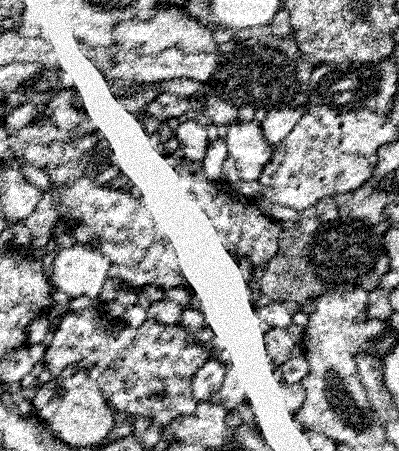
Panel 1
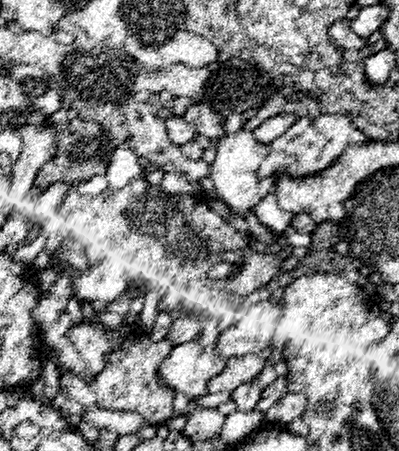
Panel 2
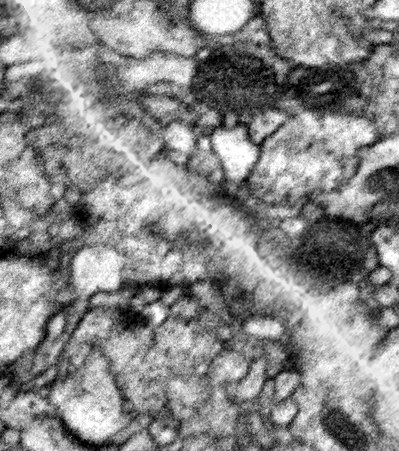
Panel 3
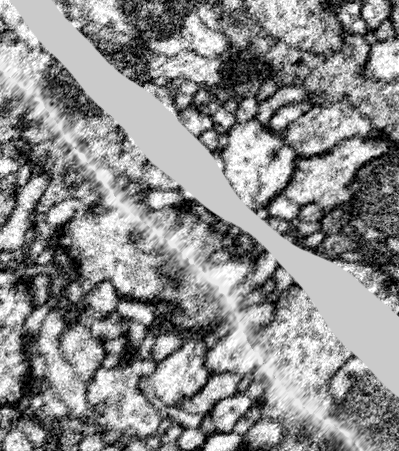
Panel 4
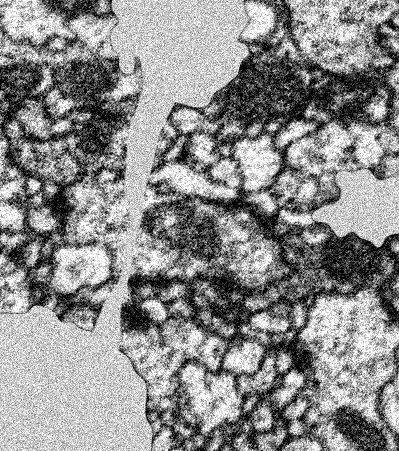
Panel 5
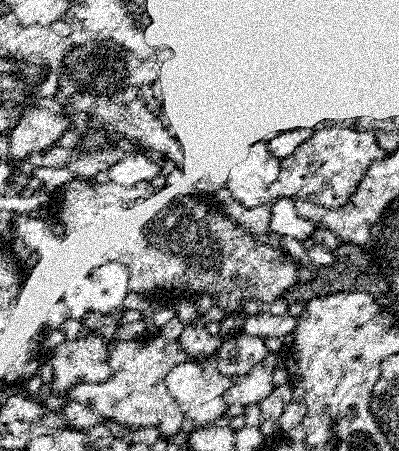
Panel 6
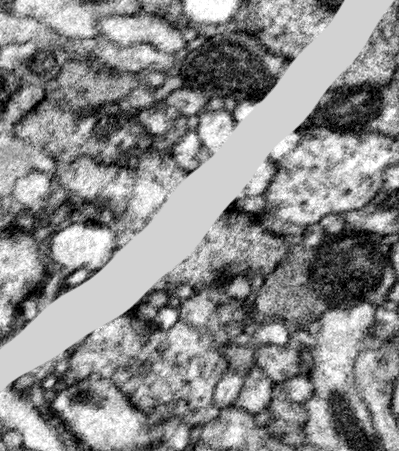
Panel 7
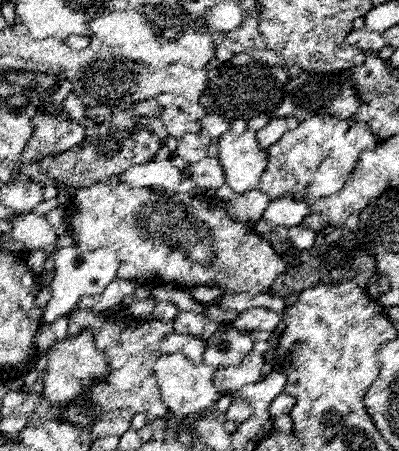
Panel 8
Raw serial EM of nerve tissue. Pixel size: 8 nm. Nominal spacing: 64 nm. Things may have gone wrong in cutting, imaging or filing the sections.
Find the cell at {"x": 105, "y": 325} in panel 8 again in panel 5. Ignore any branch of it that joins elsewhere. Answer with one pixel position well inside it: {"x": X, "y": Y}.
{"x": 153, "y": 351}

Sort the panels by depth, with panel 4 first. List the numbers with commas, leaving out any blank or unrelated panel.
4, 2, 6, 8, 5, 3, 1, 7

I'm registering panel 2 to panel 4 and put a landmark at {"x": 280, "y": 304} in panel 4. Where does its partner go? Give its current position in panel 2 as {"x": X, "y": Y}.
{"x": 290, "y": 296}

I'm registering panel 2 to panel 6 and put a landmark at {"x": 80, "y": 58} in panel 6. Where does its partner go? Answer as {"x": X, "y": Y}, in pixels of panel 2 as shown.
{"x": 84, "y": 67}

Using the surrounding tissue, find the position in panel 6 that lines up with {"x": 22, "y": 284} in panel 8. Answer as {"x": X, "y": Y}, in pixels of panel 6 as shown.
{"x": 10, "y": 271}

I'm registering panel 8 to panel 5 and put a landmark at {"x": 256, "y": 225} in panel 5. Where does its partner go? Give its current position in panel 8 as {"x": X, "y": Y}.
{"x": 244, "y": 224}

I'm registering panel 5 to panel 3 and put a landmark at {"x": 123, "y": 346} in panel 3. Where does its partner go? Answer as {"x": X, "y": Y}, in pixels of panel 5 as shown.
{"x": 134, "y": 342}

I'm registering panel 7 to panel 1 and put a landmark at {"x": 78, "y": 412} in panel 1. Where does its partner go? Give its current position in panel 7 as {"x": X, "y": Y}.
{"x": 102, "y": 416}

